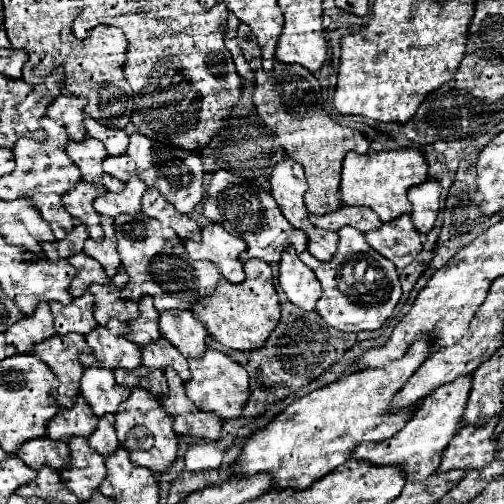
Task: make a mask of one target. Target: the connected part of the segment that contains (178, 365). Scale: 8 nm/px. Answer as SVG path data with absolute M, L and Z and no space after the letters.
M161 338L157 344L149 344L141 350L143 350L143 364L147 368L153 368L153 370L173 368L183 382L191 378L187 360L181 356L181 352L177 352L177 348L173 348L173 344L169 344L169 340Z

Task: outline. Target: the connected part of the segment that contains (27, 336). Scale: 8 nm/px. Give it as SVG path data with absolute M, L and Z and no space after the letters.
M41 304L33 316L27 316L13 324L7 332L5 338L9 344L17 348L19 354L31 354L33 346L55 336L55 326L53 326L53 314L49 310L49 304Z

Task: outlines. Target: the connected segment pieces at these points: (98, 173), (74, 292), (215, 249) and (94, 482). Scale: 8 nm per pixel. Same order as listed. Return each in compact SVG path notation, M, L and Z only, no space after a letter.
M87 138L85 142L69 142L67 148L69 158L79 166L83 180L91 182L91 184L105 184L105 188L109 192L121 192L121 188L125 188L123 182L119 182L117 178L111 178L109 174L103 172L101 162L109 156L105 146L101 144L101 140L97 138Z
M83 252L71 256L69 262L79 270L79 274L75 276L75 280L71 284L71 296L73 298L83 296L91 284L109 284L109 278L105 276L101 264L97 264L97 260L85 256Z
M209 224L203 228L203 240L185 240L185 250L193 260L209 260L221 268L221 274L231 284L245 280L241 252L247 250L243 238L231 236L221 224Z
M73 438L69 442L71 450L71 468L61 470L63 484L79 496L83 502L91 500L91 496L99 490L105 478L105 458L95 452L85 438Z

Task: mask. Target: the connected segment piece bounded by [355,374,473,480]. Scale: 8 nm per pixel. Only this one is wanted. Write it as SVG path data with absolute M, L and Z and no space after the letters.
M461 374L461 376L457 376L457 380L433 390L429 396L423 398L421 408L413 414L413 418L405 424L403 430L399 430L389 440L359 444L359 448L355 448L355 458L363 458L363 460L369 460L379 466L401 464L405 468L407 480L425 480L431 474L435 474L441 464L443 450L449 446L449 440L463 426L461 418L463 418L465 404L469 398L471 380L473 380L473 374Z

